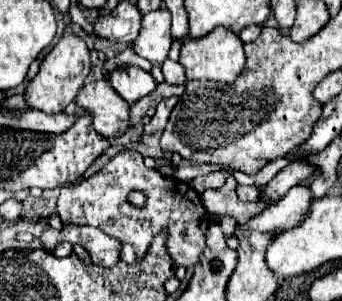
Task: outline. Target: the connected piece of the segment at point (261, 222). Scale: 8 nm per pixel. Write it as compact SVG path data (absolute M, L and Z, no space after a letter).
M302 184L294 186L284 198L280 198L276 204L266 208L262 214L254 216L244 228L270 232L270 234L286 232L306 218L310 204L312 204L312 198L310 198L308 186L302 186Z

